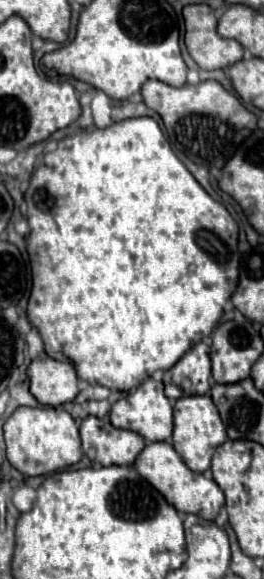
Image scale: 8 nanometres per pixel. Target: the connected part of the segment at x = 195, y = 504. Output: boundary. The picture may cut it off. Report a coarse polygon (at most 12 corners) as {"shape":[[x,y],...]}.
{"shape":[[165,441],[135,469],[181,513],[215,521],[225,495]]}

